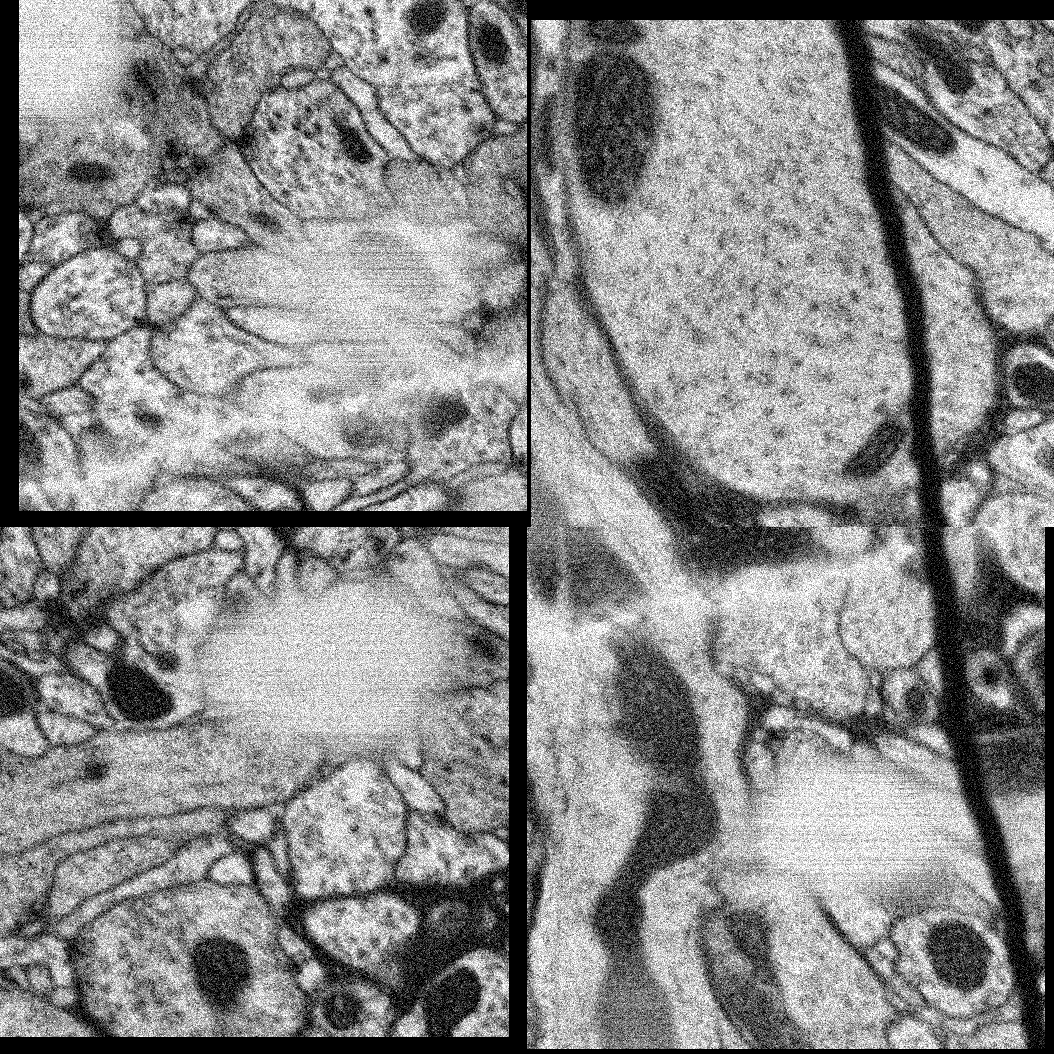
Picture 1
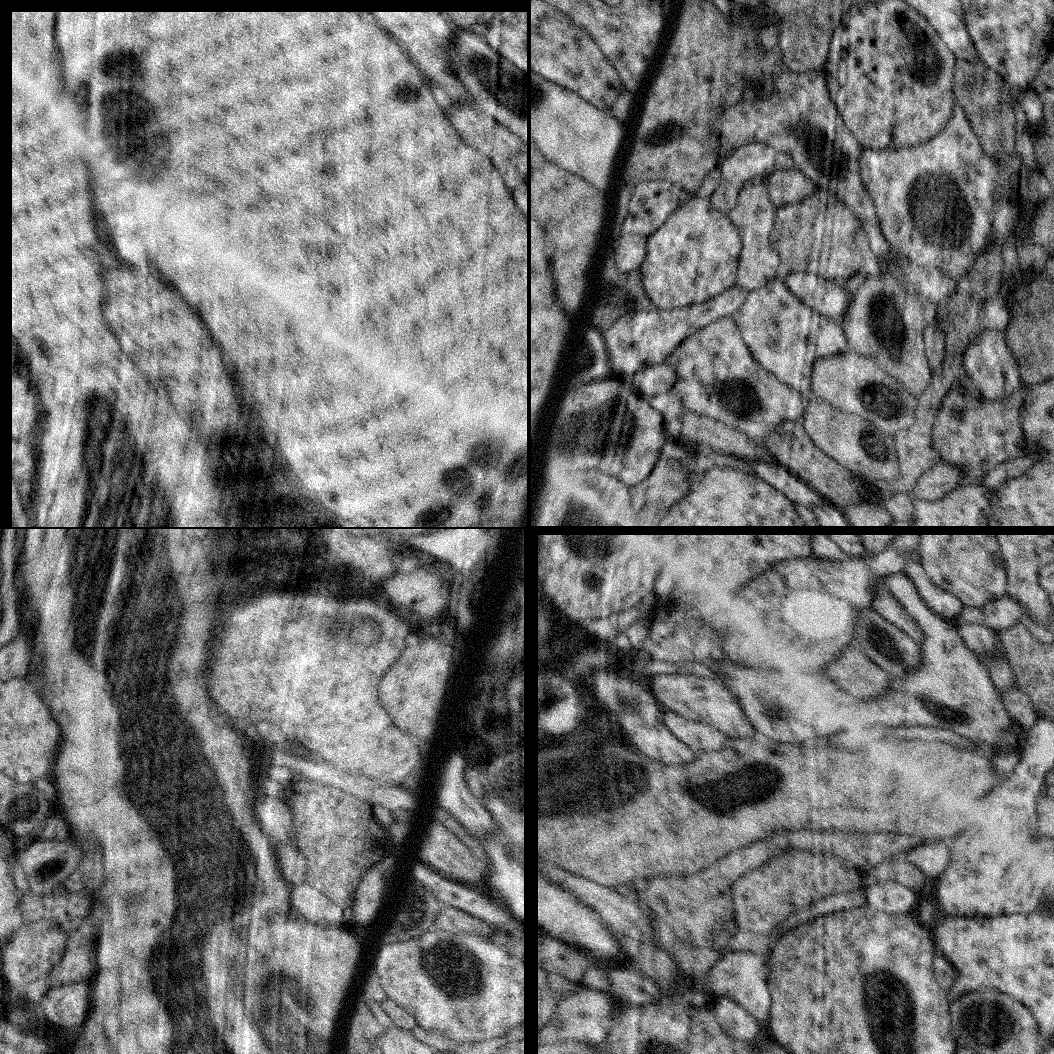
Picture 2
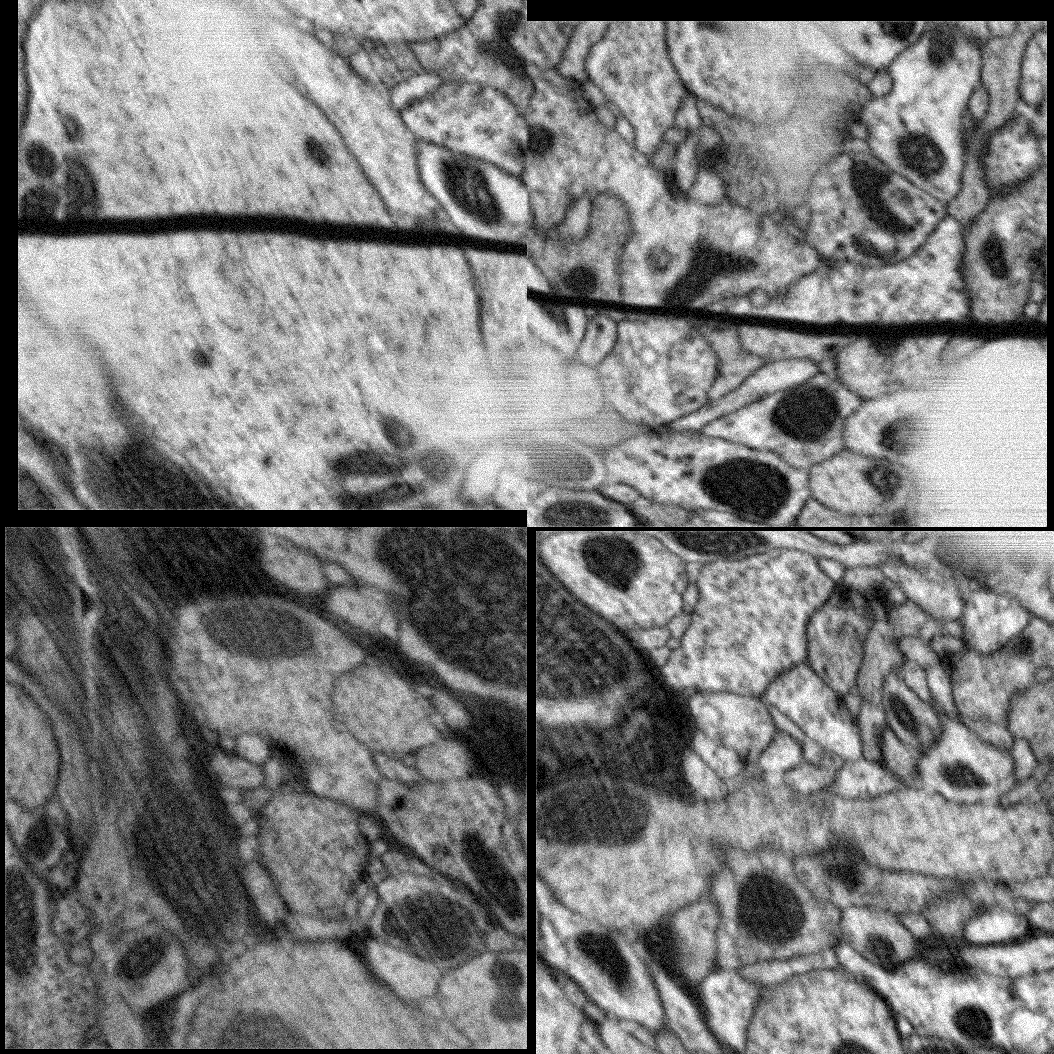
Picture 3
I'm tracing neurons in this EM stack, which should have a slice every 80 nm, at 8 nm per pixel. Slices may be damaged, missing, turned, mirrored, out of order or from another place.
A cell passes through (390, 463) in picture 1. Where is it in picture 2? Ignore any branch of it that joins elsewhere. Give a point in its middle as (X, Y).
(934, 485)

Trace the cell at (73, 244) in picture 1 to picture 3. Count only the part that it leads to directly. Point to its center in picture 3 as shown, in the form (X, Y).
(601, 336)

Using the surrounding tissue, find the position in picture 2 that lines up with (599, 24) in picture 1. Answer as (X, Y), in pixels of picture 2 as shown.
(123, 56)

